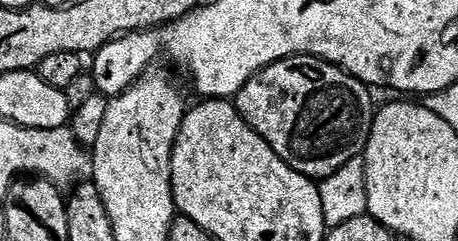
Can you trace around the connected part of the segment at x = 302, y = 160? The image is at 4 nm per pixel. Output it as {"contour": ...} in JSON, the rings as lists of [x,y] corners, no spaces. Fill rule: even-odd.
{"contour":[[[288,56],[256,72],[247,86],[237,92],[235,103],[239,115],[264,138],[275,154],[279,154],[279,158],[283,158],[283,162],[287,162],[287,166],[320,182],[364,153],[375,115],[372,94],[370,85],[318,56]]]}

